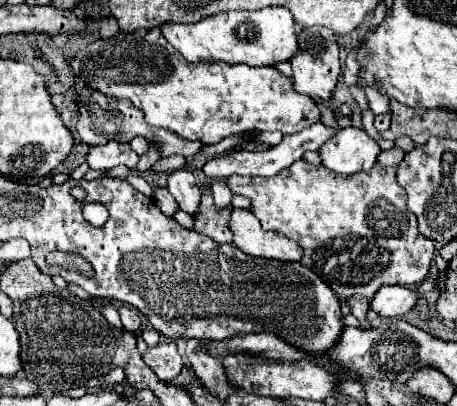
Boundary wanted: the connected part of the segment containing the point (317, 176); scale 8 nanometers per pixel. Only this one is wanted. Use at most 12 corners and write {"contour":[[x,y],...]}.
{"contour":[[397,168],[231,176],[337,296],[425,280]]}

